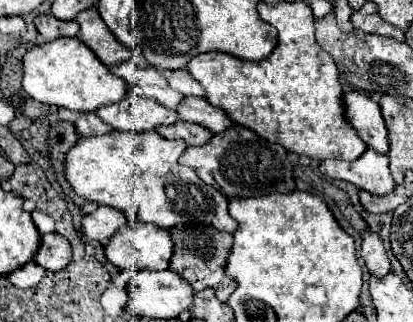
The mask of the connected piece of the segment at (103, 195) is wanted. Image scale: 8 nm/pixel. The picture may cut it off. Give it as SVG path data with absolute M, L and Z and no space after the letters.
M111 130L103 136L81 136L65 154L65 178L77 196L125 212L129 224L151 222L169 230L183 222L203 222L223 232L235 232L237 222L227 210L229 200L217 188L203 184L191 168L177 162L185 148L183 140L167 140L155 130Z

